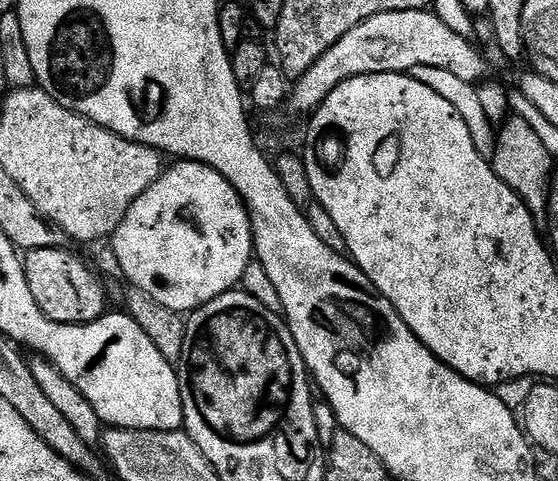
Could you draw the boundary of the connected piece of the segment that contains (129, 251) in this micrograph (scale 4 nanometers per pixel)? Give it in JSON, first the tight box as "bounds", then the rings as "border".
{"bounds":[110,159,254,315],"border":[[[183,159],[172,163],[169,169],[167,166],[161,172],[160,178],[149,189],[142,191],[142,195],[138,195],[138,199],[134,199],[134,203],[126,211],[122,223],[116,228],[115,233],[112,234],[110,244],[112,244],[112,253],[116,256],[116,261],[120,264],[121,271],[124,272],[125,279],[132,284],[131,288],[150,295],[150,299],[162,303],[162,307],[166,307],[170,311],[181,315],[188,315],[195,310],[201,309],[206,303],[218,299],[218,295],[233,292],[243,282],[246,267],[253,264],[254,261],[252,224],[248,218],[248,208],[244,206],[244,200],[238,195],[238,191],[234,191],[234,187],[230,182],[214,167],[203,165],[197,161],[186,161]]]}

